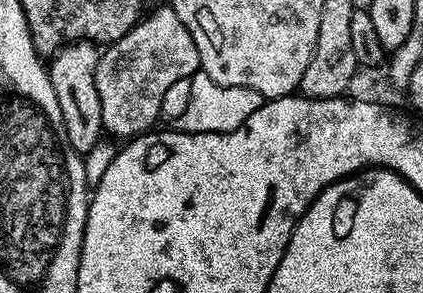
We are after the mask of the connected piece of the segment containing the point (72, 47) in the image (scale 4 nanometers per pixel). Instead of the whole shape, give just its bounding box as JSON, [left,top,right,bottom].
[48,40,105,156]

